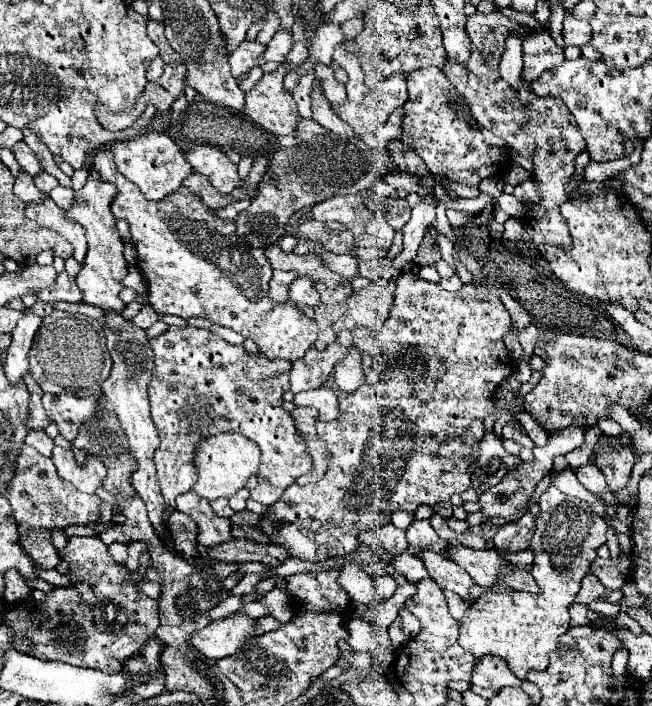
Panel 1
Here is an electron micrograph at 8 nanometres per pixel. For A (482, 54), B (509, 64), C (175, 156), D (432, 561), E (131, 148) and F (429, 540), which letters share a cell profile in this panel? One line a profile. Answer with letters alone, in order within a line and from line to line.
A
B
C E
D
F

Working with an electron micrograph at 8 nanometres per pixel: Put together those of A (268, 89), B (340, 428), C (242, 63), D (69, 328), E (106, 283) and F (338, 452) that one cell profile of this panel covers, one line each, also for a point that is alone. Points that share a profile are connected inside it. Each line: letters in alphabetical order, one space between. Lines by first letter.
A
B F
C
D
E

